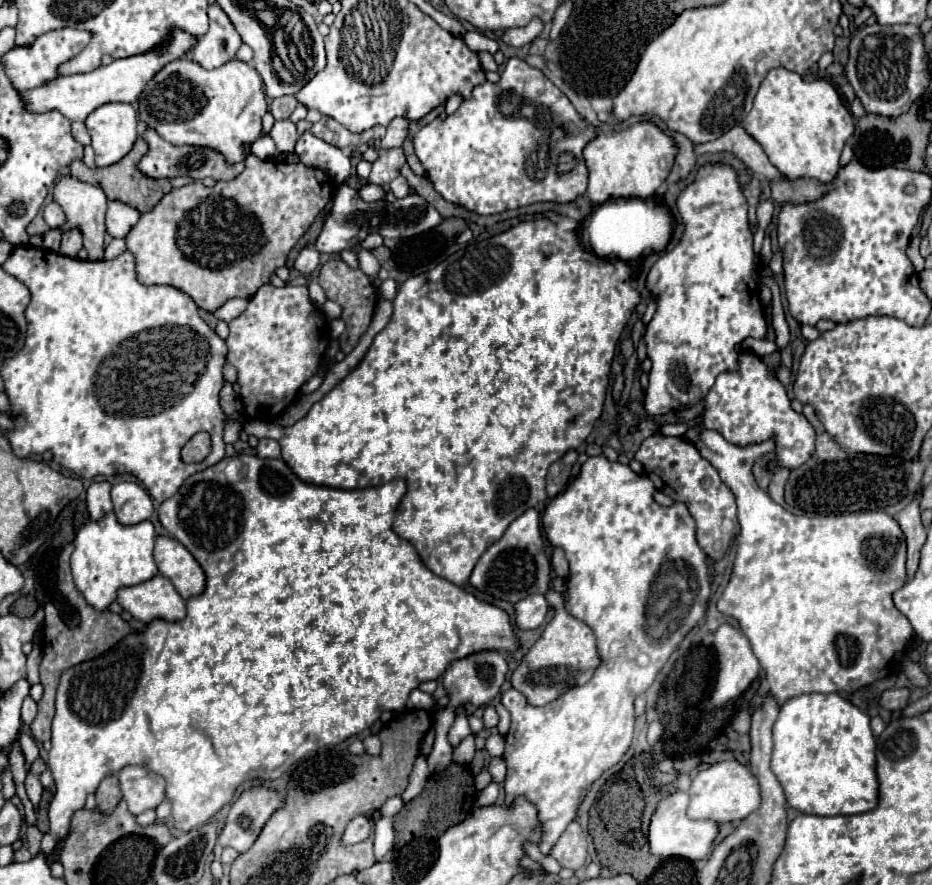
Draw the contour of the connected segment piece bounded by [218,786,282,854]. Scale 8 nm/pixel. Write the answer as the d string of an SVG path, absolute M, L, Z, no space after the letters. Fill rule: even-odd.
M252 788L246 790L230 808L226 824L218 836L222 846L230 846L240 854L246 852L258 838L266 820L282 806L282 796L274 790Z

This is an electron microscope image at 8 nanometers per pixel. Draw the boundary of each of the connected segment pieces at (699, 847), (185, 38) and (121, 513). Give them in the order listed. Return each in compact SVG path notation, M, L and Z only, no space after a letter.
M674 792L664 796L650 820L648 826L648 846L650 854L660 856L660 858L686 858L686 860L702 860L712 854L714 838L718 834L718 824L712 820L690 820L686 816L688 808L688 794L686 792Z
M174 30L170 42L166 42L164 48L158 48L158 50L152 50L152 52L146 52L146 54L140 54L140 56L114 60L112 64L100 66L100 68L96 68L88 74L56 76L56 80L50 80L48 84L42 84L40 88L32 88L32 90L26 90L24 94L20 94L24 110L36 112L36 114L58 110L68 120L86 120L86 116L102 104L108 104L108 102L136 102L140 92L144 90L144 86L148 84L148 80L160 68L164 68L170 60L184 58L186 52L194 46L194 42L196 42L194 36L190 36L182 30Z
M118 482L112 486L112 502L118 522L138 524L152 516L150 494L136 482Z

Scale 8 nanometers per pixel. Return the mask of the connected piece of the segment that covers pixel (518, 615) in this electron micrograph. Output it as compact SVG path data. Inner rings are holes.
M542 594L526 596L514 604L514 624L520 630L536 630L548 614L548 604Z

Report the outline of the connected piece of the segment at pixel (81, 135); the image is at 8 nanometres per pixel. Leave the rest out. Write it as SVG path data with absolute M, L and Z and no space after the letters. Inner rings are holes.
M72 122L72 136L74 136L80 144L84 144L84 146L90 144L90 134L88 134L84 122Z

